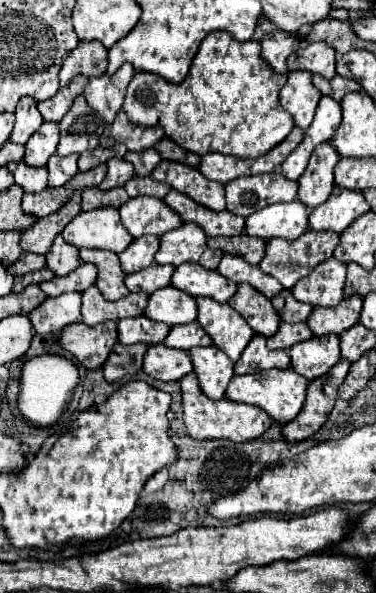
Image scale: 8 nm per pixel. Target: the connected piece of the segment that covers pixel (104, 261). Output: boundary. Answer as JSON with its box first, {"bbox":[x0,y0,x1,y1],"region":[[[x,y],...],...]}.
{"bbox":[80,250,128,300],"region":[[[80,250],[80,260],[90,262],[98,268],[98,290],[106,300],[120,300],[128,294],[128,288],[124,286],[124,272],[118,262],[118,254],[110,250]]]}

